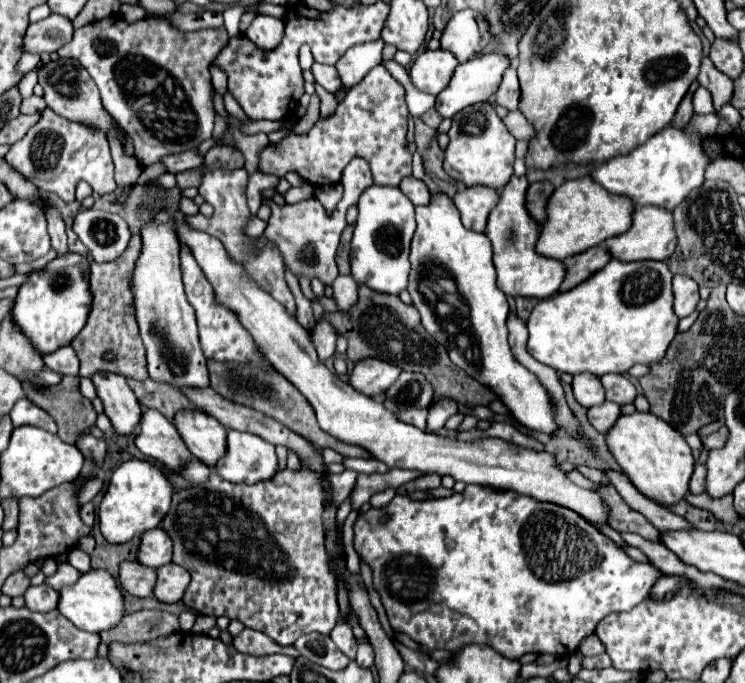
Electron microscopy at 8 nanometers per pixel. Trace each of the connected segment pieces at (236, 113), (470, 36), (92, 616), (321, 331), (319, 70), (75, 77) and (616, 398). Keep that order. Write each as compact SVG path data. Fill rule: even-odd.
M228 90L223 95L223 100L225 109L230 115L237 118L243 123L247 123L248 121L250 121L250 119L243 112L239 104L236 102L236 100L234 100L233 96L228 92Z
M466 10L450 18L450 22L442 32L440 48L458 56L456 60L468 62L478 52L482 52L482 48L488 42L490 42L490 30L486 28L486 20L482 20L478 12Z
M90 570L80 576L80 580L72 586L64 586L60 590L60 604L58 610L78 628L86 632L104 632L108 628L114 628L126 614L124 608L124 594L120 584L112 578L106 570Z
M318 322L312 330L312 340L314 340L314 346L316 346L316 352L318 352L318 358L320 362L326 362L328 358L334 356L334 348L336 348L336 330L328 324L328 322Z
M314 64L312 66L312 74L316 78L316 84L320 84L324 90L328 92L338 92L338 88L342 86L342 82L338 80L338 72L334 66L326 66L326 64Z
M60 58L58 62L50 62L46 68L42 68L38 72L38 82L44 88L44 100L46 104L60 116L64 116L66 120L78 122L90 130L102 132L106 138L114 132L118 136L120 142L124 142L126 132L124 128L104 110L102 100L100 100L100 92L94 84L94 80L90 78L90 74L86 72L86 68L82 68L82 64L68 60L68 58Z
M606 374L600 378L602 386L606 388L606 400L616 404L630 404L636 398L636 388L632 382L622 374Z

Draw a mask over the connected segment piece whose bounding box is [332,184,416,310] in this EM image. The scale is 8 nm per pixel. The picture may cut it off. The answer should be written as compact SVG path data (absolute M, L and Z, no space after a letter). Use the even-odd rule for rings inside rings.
M370 186L362 192L358 200L358 220L354 228L352 238L352 252L350 252L350 264L352 264L352 276L338 276L332 284L334 288L334 300L338 302L340 310L350 308L358 298L358 284L366 284L376 292L386 294L398 294L406 288L408 280L408 252L410 252L410 240L416 230L414 222L414 204L402 194L400 188L388 188L388 186Z

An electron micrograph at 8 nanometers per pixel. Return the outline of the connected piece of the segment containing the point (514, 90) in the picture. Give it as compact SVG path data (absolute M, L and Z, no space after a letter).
M512 66L504 72L502 84L496 92L496 102L500 106L506 106L508 110L518 110L518 106L520 106L520 84L518 84L516 70Z

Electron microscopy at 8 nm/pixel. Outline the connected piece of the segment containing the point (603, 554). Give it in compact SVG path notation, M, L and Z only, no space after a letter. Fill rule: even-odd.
M476 484L466 485L464 492L452 494L448 498L430 498L430 500L410 500L408 496L394 496L394 500L380 508L374 510L370 508L368 512L360 514L356 524L354 524L354 548L362 560L366 560L372 568L374 574L374 588L378 590L382 604L386 608L388 620L394 630L408 634L414 642L426 646L426 648L442 648L448 652L456 652L468 644L488 644L502 656L508 656L510 660L518 660L526 652L536 652L536 654L558 654L558 656L568 656L578 650L580 642L594 634L598 620L612 612L626 612L634 606L638 606L642 600L650 596L650 590L654 584L666 576L660 568L656 568L650 562L636 562L632 560L620 546L616 546L610 538L598 532L596 526L592 526L586 518L582 518L578 512L568 510L564 506L552 504L552 502L540 502L534 498L516 498L512 492L506 490L494 490ZM382 516L388 516L386 522L382 522Z

